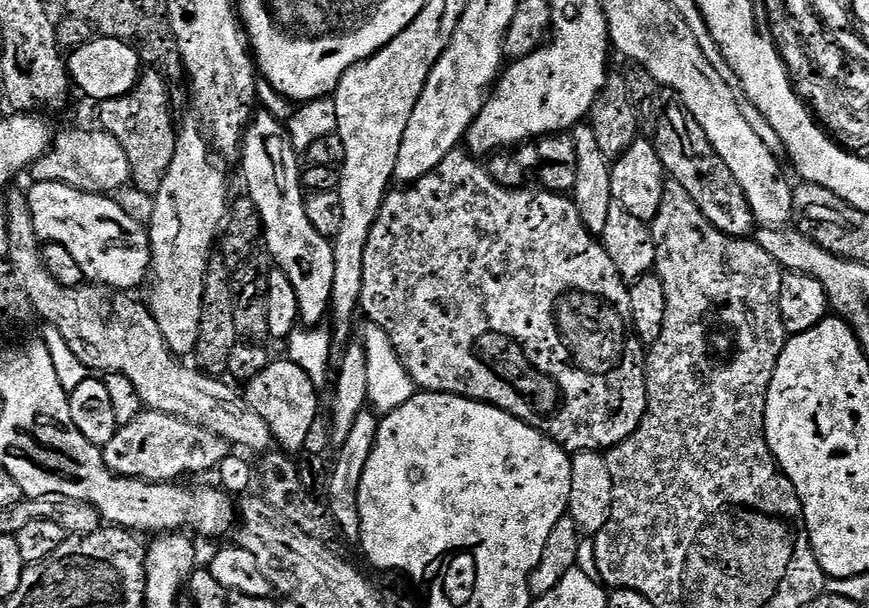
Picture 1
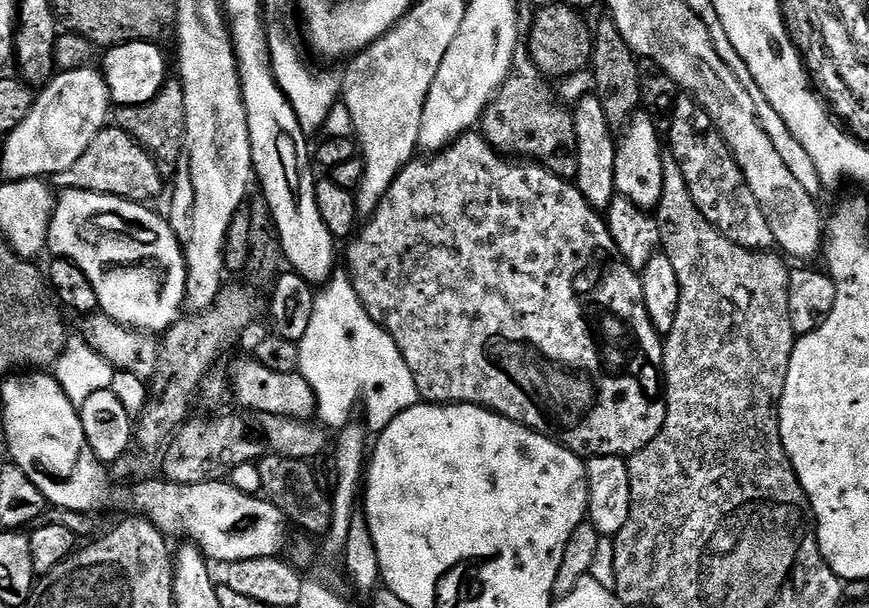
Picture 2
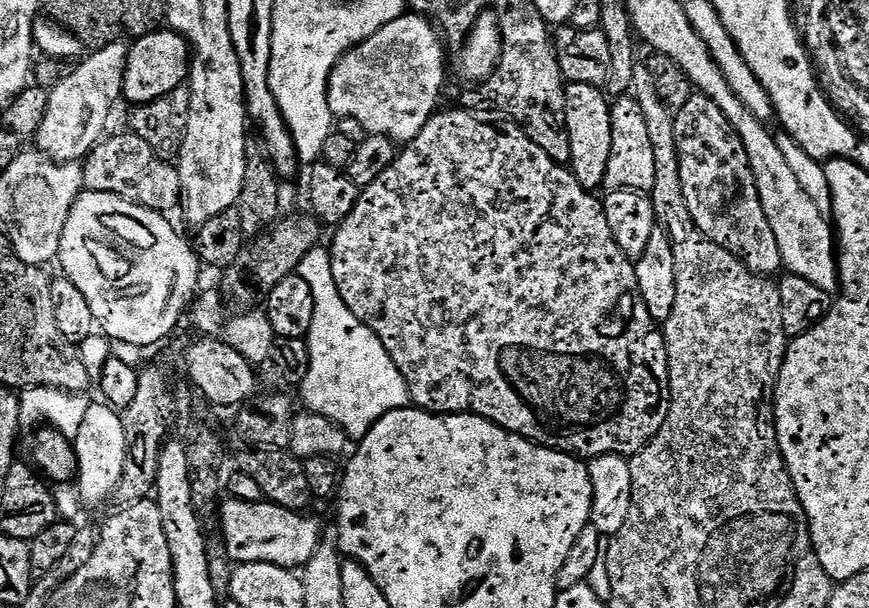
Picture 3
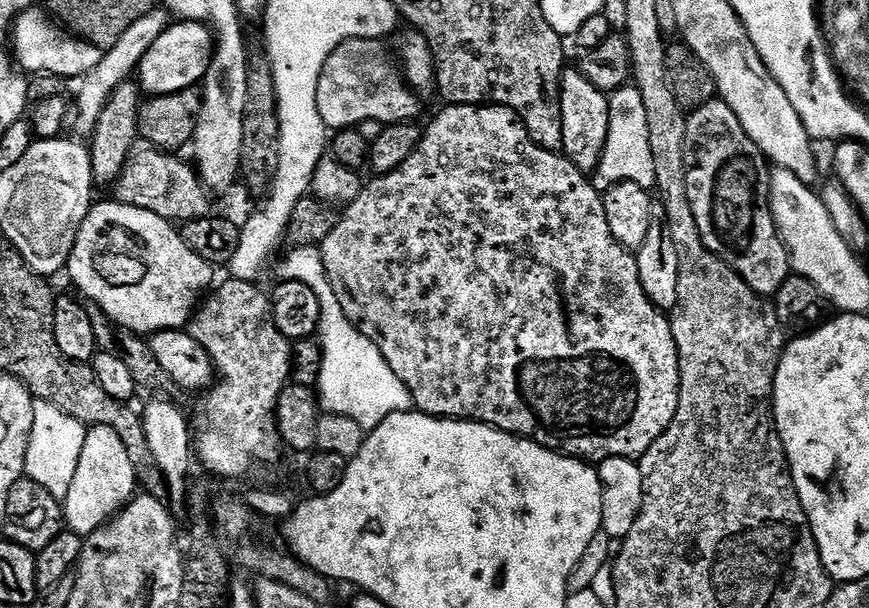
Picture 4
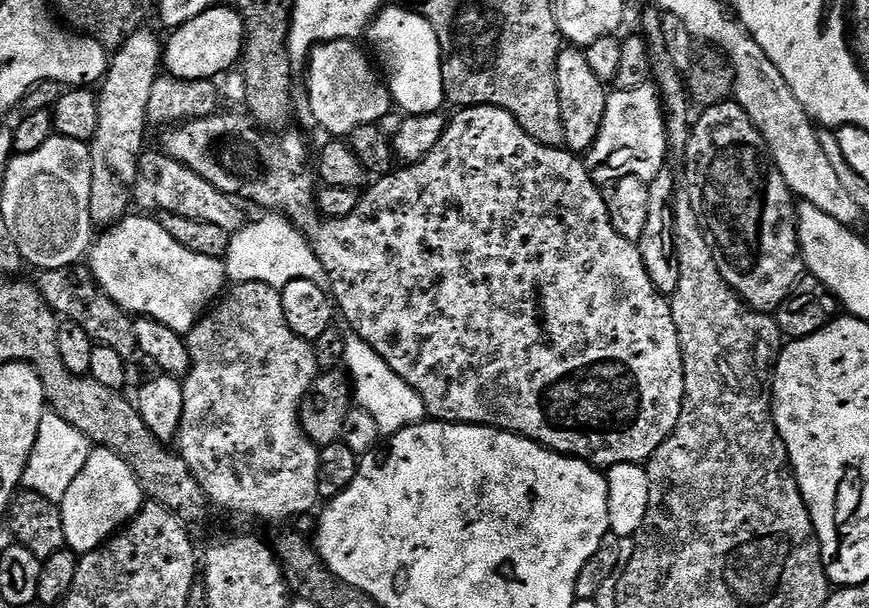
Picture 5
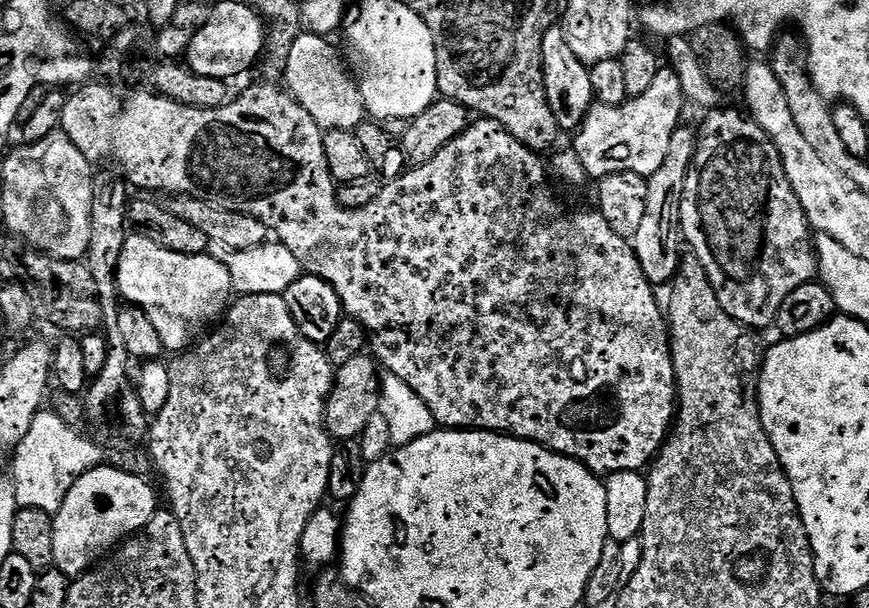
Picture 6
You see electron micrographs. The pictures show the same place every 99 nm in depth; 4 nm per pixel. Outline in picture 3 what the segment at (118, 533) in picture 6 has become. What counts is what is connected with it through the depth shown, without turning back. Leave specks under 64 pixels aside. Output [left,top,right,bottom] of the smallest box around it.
[73,403,128,504]

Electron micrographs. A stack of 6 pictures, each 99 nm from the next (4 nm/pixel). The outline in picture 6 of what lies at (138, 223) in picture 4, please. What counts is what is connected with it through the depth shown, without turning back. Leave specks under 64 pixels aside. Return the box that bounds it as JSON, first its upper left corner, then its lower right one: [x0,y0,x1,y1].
[115,234,234,350]

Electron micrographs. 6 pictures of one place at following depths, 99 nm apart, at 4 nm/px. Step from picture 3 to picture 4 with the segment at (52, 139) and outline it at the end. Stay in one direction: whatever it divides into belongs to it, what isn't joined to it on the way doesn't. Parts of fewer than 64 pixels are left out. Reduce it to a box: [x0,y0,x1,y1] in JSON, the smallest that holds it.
[76,10,169,138]

